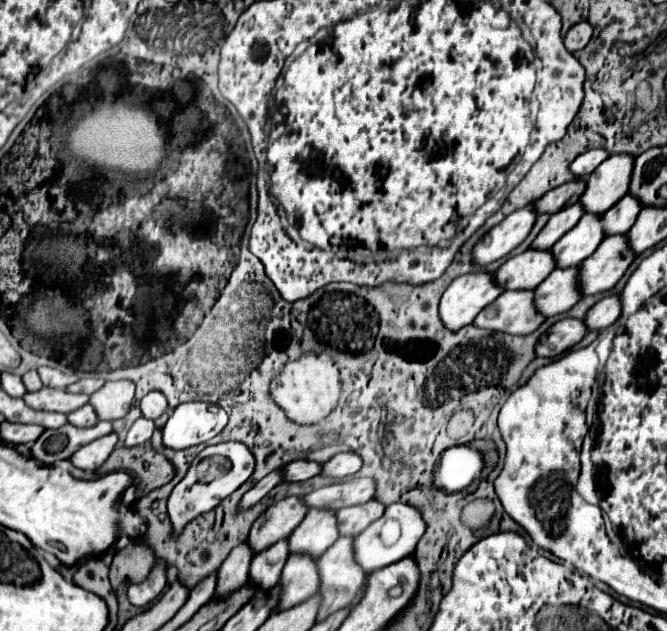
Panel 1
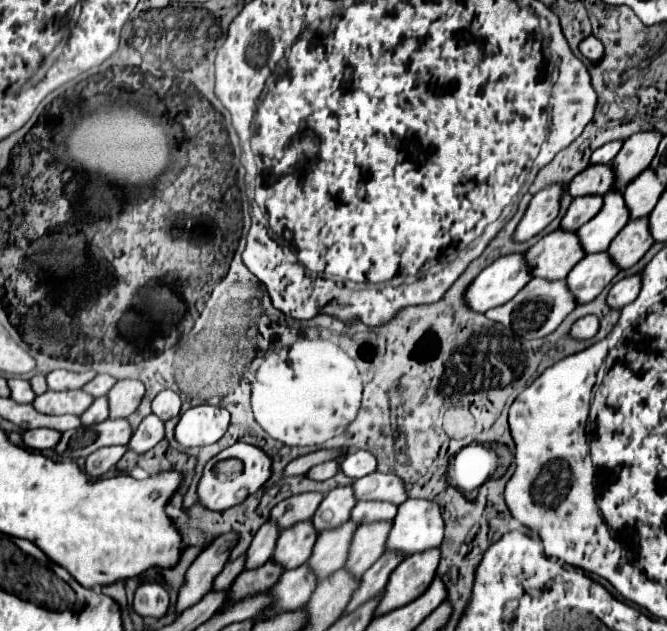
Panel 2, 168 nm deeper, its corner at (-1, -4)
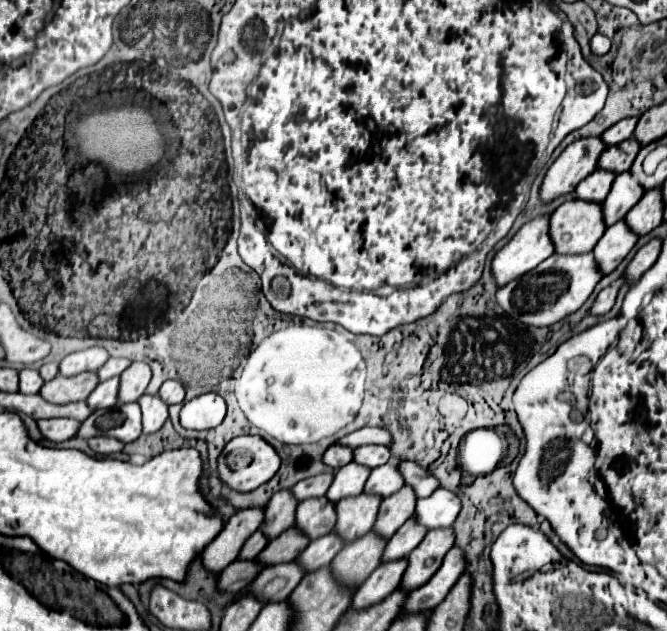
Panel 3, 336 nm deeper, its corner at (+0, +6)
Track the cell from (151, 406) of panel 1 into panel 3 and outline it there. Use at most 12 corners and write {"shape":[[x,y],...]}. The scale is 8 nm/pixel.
{"shape":[[166,380],[158,396],[170,406],[184,402],[184,386]]}

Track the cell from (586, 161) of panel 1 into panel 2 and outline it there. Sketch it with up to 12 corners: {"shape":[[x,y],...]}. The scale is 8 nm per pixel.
{"shape":[[609,142],[591,154],[589,164],[609,164],[623,142]]}

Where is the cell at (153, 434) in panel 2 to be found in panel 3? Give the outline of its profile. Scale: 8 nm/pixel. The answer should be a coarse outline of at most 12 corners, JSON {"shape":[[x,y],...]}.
{"shape":[[144,394],[144,434],[152,434],[168,420],[168,404],[160,396]]}

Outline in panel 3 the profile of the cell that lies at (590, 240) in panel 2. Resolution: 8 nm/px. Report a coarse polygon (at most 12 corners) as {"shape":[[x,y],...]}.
{"shape":[[630,172],[616,176],[604,200],[604,222],[612,226],[642,198]]}

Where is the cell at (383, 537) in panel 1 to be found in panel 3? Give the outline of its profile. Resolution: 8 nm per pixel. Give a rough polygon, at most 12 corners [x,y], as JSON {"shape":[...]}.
{"shape":[[438,488],[418,500],[418,522],[428,530],[450,528],[462,502]]}

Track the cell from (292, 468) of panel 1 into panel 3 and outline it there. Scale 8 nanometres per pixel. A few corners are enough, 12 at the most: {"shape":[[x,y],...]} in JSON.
{"shape":[[332,444],[324,462],[338,470],[352,462],[350,446]]}

